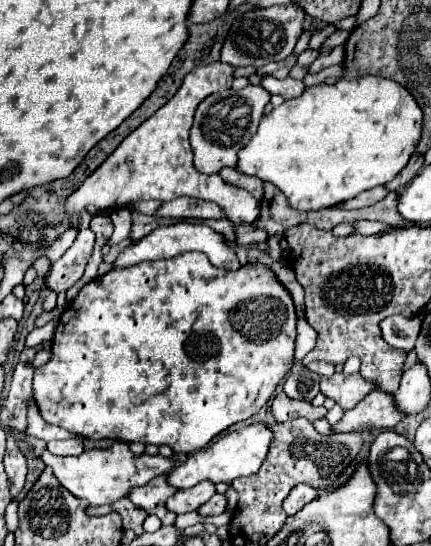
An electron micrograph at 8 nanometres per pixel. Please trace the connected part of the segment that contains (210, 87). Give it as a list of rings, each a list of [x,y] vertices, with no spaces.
[[[214,62],[214,64],[208,64],[208,66],[198,66],[194,68],[182,82],[180,90],[172,96],[172,100],[168,100],[160,110],[154,112],[154,116],[150,116],[146,122],[142,122],[132,134],[128,134],[122,144],[104,160],[104,164],[84,180],[84,184],[66,200],[66,210],[72,218],[72,226],[76,226],[76,220],[78,220],[78,214],[84,212],[84,208],[88,204],[94,204],[98,208],[122,208],[130,202],[136,202],[136,200],[160,200],[160,202],[168,202],[168,200],[174,200],[178,196],[190,196],[190,198],[200,198],[200,200],[208,200],[208,202],[216,202],[222,210],[224,210],[224,216],[232,222],[232,226],[240,226],[240,224],[252,224],[256,218],[258,218],[258,200],[254,200],[246,190],[242,188],[236,188],[236,186],[230,186],[226,182],[222,182],[222,178],[218,174],[200,174],[198,170],[194,170],[194,164],[192,164],[192,150],[190,150],[190,142],[188,142],[188,132],[190,132],[190,126],[192,126],[192,118],[194,118],[194,112],[198,108],[198,104],[214,94],[214,92],[220,92],[220,90],[226,90],[232,86],[232,72],[234,68],[228,66],[228,64],[222,64],[222,62]]]

